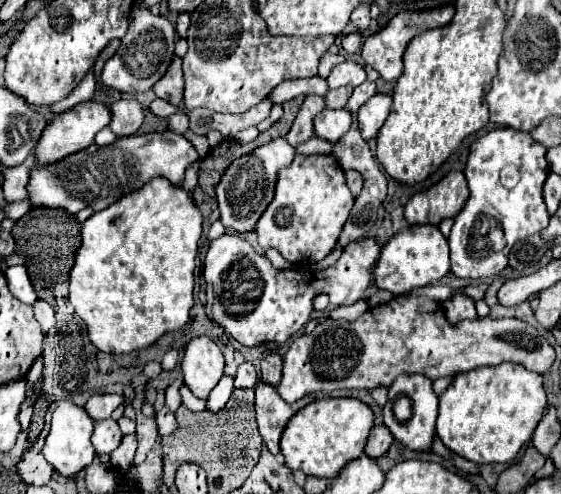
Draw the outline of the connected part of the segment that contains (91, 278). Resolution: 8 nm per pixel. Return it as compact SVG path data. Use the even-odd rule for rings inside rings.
M155 177L145 187L121 197L105 211L93 213L83 223L83 241L69 273L69 301L75 307L75 313L85 321L89 339L97 349L105 353L131 353L145 349L163 333L175 331L189 321L201 221L201 211L183 187Z

